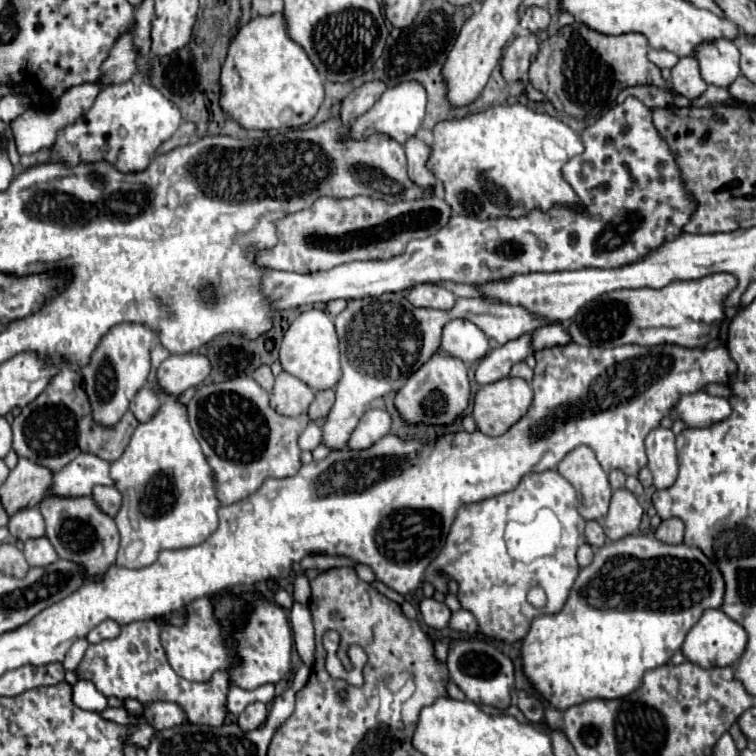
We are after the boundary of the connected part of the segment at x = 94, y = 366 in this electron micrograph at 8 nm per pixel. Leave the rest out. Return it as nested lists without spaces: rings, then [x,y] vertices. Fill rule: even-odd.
[[[118,323],[114,325],[98,343],[88,365],[80,367],[80,373],[86,381],[86,393],[94,409],[94,419],[100,425],[112,427],[128,411],[130,399],[146,385],[148,381],[148,363],[150,363],[150,345],[154,341],[154,331],[142,323]]]

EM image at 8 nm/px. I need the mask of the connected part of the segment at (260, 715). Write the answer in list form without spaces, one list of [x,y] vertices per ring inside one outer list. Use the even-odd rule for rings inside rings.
[[[250,703],[236,721],[244,731],[252,731],[262,727],[262,723],[266,721],[266,715],[268,715],[268,709],[264,703]]]

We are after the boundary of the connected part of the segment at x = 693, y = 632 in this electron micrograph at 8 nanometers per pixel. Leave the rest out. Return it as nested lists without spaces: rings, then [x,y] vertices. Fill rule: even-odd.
[[[708,609],[686,635],[682,653],[688,661],[700,667],[726,667],[726,665],[736,665],[740,661],[746,649],[746,643],[748,643],[748,633],[742,625],[730,619],[722,609]]]

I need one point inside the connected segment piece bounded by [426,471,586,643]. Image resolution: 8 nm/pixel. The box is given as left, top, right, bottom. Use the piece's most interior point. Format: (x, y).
(475, 552)

